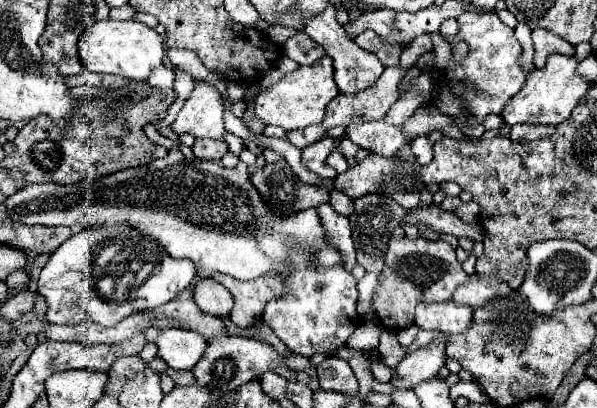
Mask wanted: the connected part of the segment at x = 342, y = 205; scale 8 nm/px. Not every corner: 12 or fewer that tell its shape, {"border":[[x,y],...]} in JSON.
{"border":[[336,190],[336,212],[352,214],[352,200]]}

